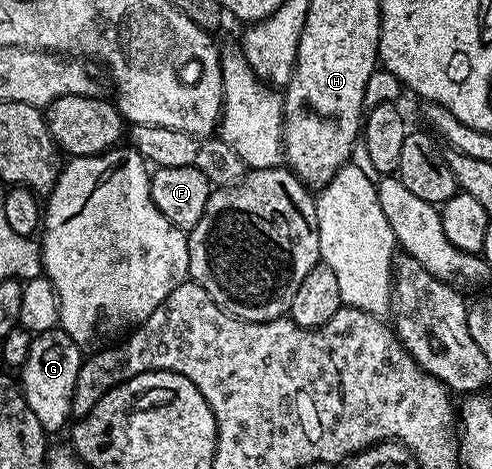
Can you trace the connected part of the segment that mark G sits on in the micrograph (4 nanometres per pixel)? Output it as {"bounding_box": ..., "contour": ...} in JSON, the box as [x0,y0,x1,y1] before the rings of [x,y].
{"bounding_box":[20,327,84,435],"contour":[[[60,327],[44,331],[34,338],[28,351],[28,363],[24,363],[20,370],[20,384],[28,407],[32,407],[32,415],[40,419],[47,434],[54,435],[57,429],[65,427],[66,420],[71,420],[72,397],[83,360],[84,350]]]}

